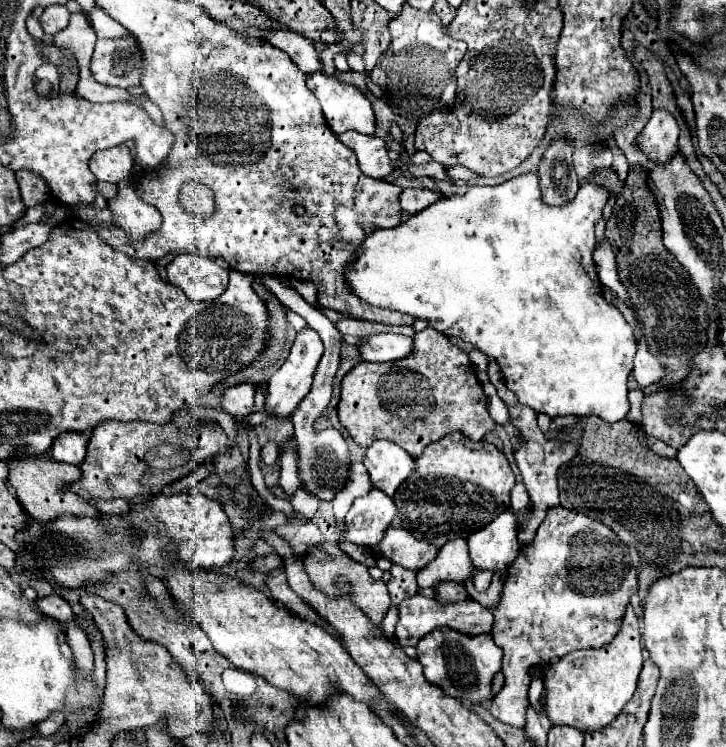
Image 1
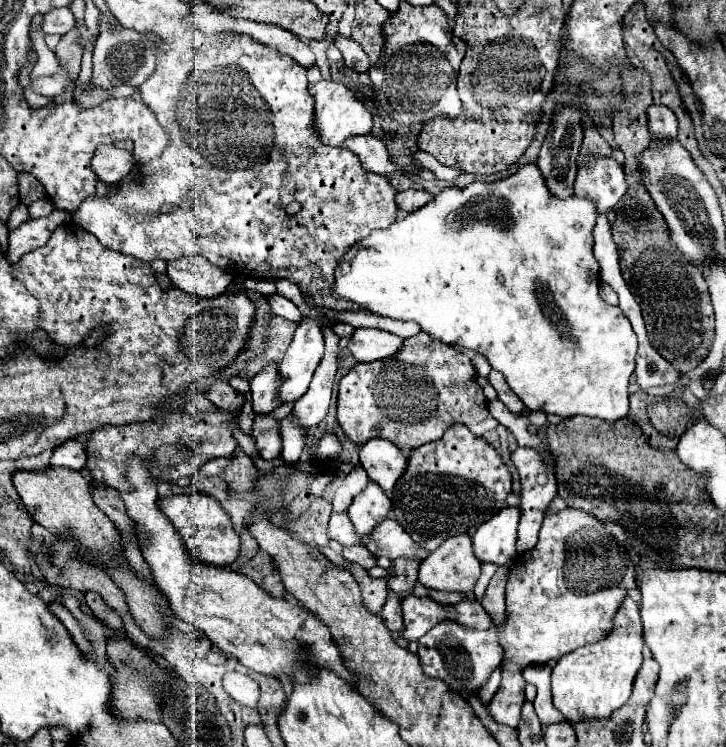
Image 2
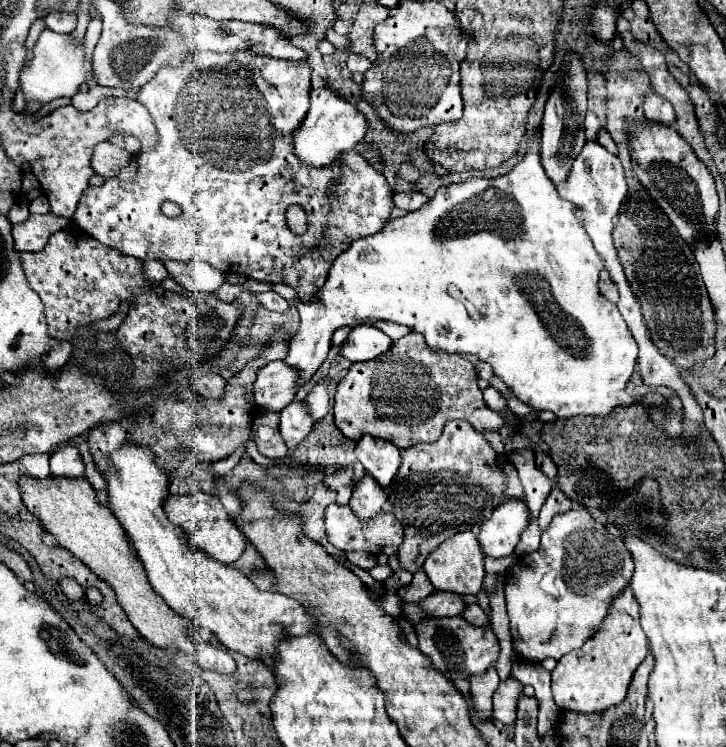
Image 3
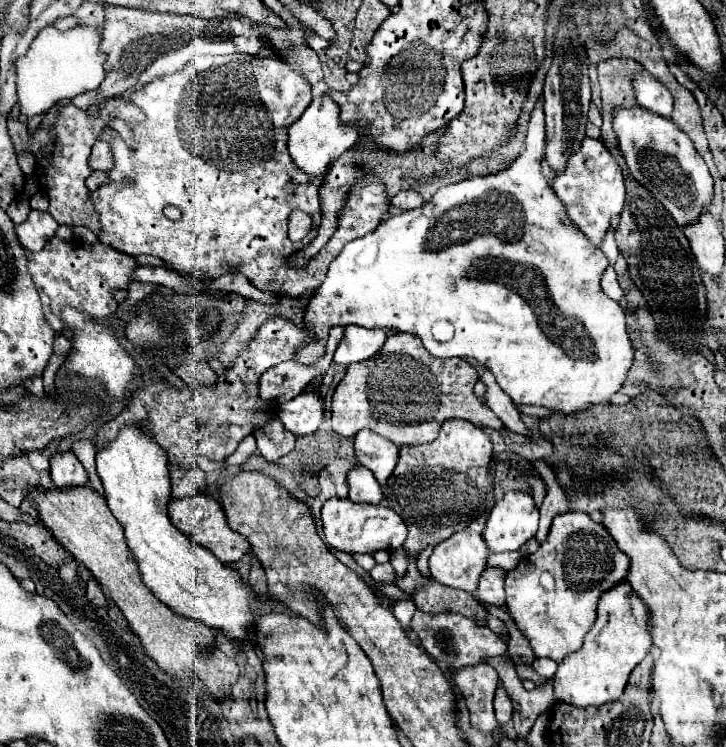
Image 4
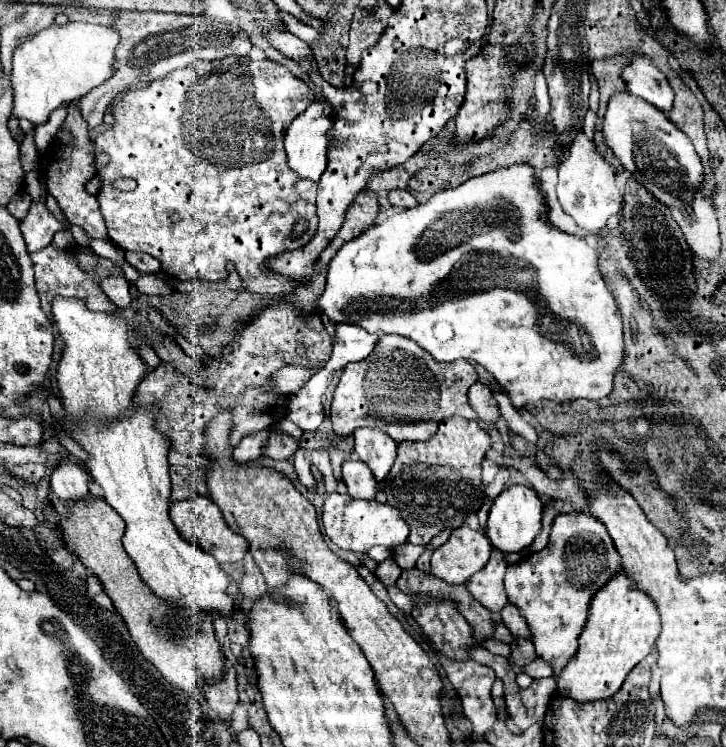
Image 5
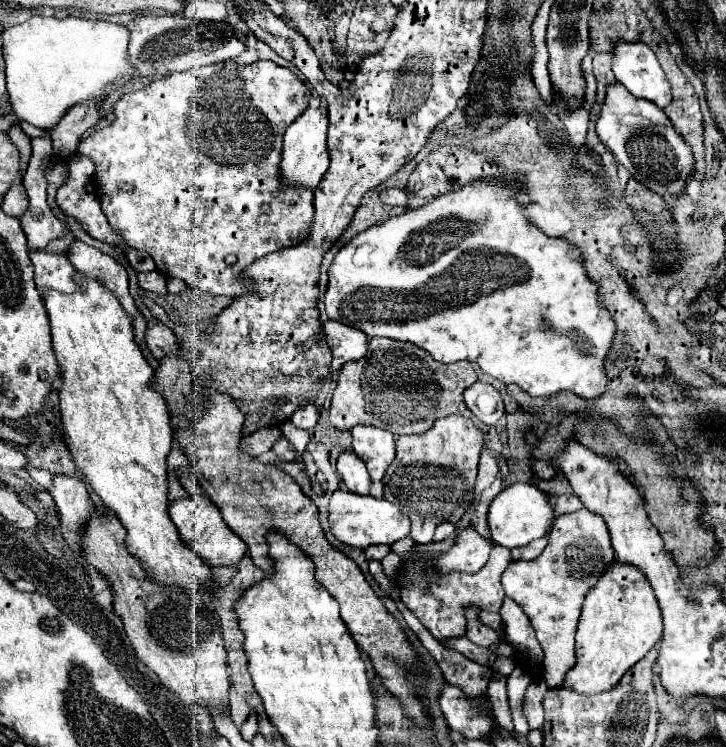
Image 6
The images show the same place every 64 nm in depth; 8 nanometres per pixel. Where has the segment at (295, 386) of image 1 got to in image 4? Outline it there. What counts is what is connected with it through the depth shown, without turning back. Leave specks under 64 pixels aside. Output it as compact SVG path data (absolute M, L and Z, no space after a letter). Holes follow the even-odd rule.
M540 94L534 110L530 114L526 150L506 170L502 170L498 174L476 176L476 178L462 180L458 184L444 186L434 194L434 198L426 206L406 210L398 216L390 216L388 220L380 222L374 232L370 232L358 240L352 240L344 246L344 250L332 260L328 274L326 274L326 280L314 292L314 296L306 308L306 326L308 326L308 330L316 332L316 336L318 336L316 342L326 342L326 334L332 326L348 326L348 324L358 324L364 328L408 332L408 334L420 338L424 348L436 358L472 358L472 360L484 364L494 374L498 386L512 398L512 402L516 406L534 404L534 406L546 406L550 410L574 412L574 410L586 408L588 404L608 404L608 400L620 390L620 386L626 378L626 372L632 364L632 356L634 356L632 344L630 344L630 338L626 332L624 310L620 308L618 302L608 298L600 288L600 276L610 264L606 260L606 256L576 226L566 226L562 222L564 218L568 218L566 208L560 204L558 196L546 184L546 180L540 172L542 154L544 154L544 96ZM308 344L308 348L302 348L296 354L296 360L302 364L314 364L320 356L324 356L324 352L326 352L326 346L310 346Z

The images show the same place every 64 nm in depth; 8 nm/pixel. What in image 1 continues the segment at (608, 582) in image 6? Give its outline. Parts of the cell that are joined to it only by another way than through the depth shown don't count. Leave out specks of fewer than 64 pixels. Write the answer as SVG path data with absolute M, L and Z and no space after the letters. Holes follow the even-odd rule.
M632 604L622 618L620 632L598 650L576 650L560 658L546 670L546 714L552 724L568 724L584 730L600 730L608 726L624 704L632 698L642 670L642 638L640 620Z

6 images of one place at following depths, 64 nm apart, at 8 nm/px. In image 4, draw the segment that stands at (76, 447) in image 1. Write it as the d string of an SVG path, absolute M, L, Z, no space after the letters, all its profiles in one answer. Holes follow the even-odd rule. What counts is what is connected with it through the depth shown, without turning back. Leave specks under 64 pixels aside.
M72 452L54 454L54 458L50 460L50 476L52 476L54 488L58 490L80 488L88 484L88 474Z

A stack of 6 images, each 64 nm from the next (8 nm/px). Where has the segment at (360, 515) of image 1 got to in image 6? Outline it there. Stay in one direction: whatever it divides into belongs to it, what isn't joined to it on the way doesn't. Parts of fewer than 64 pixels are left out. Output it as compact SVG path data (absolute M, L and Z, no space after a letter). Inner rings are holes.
M342 452L338 456L336 468L338 468L338 474L340 474L342 482L346 484L346 488L350 492L368 494L368 488L370 488L368 470L364 468L364 464L358 460L358 456L354 452Z

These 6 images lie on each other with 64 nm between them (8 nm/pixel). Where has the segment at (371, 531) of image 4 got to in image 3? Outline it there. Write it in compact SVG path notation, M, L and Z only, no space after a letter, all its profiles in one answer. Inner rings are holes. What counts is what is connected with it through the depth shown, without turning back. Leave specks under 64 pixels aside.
M332 502L326 508L326 536L328 536L328 542L342 552L360 550L374 556L384 552L390 556L390 554L396 554L398 546L404 542L404 528L402 528L402 522L388 512L380 512L380 516L374 516L372 520L368 520L368 524L360 524L360 520L356 520L356 514L348 504L342 506Z

